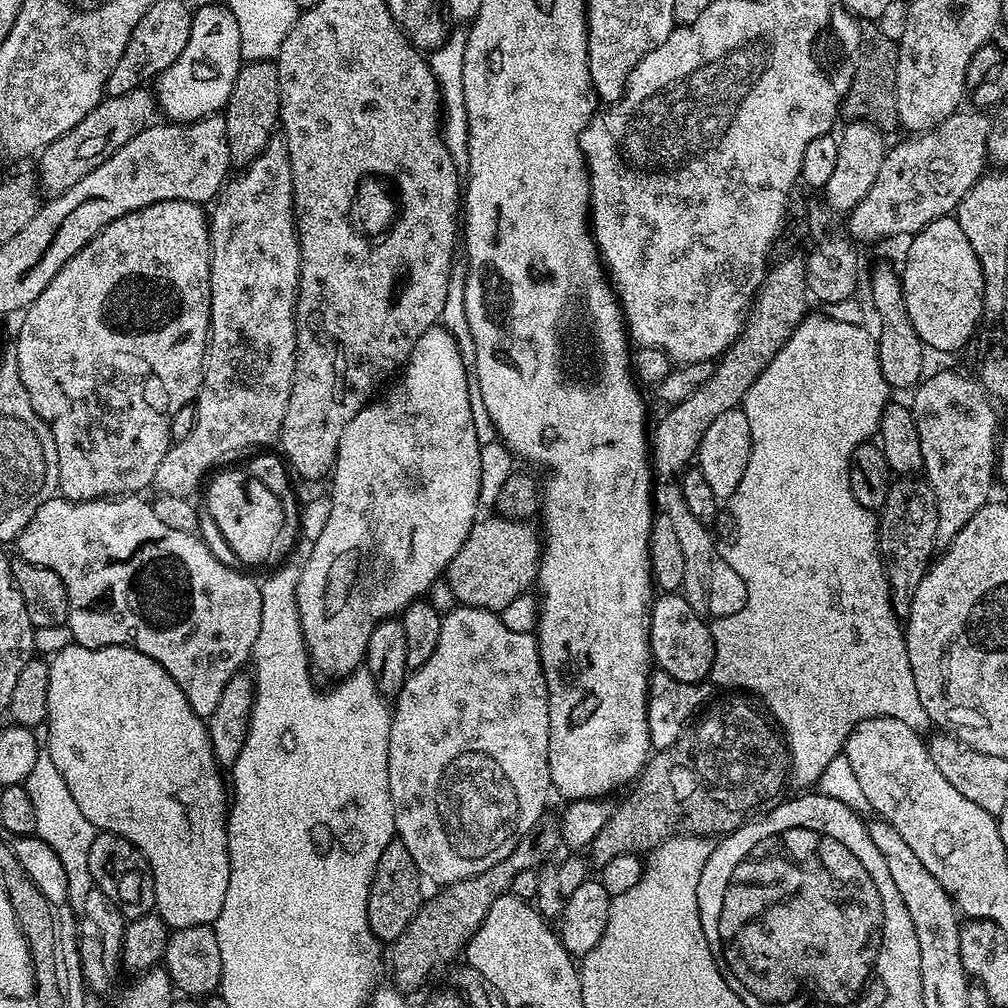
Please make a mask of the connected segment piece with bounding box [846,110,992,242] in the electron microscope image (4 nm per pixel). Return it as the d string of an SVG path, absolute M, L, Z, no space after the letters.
M958 110L950 114L938 126L931 128L929 132L904 138L901 144L896 144L885 151L882 158L882 166L878 170L878 178L874 178L874 186L866 193L866 198L858 202L852 211L847 213L848 220L847 235L853 241L880 240L883 236L904 236L920 232L932 220L943 216L952 216L956 208L962 202L962 198L985 175L988 158L988 139L990 138L991 119L983 111L964 112Z

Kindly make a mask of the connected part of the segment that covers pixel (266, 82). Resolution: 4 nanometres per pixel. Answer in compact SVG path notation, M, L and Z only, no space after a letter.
M250 60L241 63L238 78L230 90L230 98L222 112L226 122L226 138L230 142L233 165L247 166L274 139L280 119L280 87L278 70L272 60Z

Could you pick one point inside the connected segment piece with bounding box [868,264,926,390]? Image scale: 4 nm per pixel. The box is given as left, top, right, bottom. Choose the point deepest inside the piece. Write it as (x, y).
(901, 352)

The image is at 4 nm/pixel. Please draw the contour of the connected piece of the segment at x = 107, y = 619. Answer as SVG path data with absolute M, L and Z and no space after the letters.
M57 494L52 499L42 502L38 510L34 510L34 518L26 522L24 529L20 531L19 536L14 541L14 547L17 548L19 559L30 562L34 566L46 566L46 570L54 570L58 578L66 586L70 597L70 627L72 630L72 639L77 644L87 648L105 648L106 646L118 646L126 644L129 648L137 648L146 658L154 658L174 682L186 694L190 706L201 718L207 718L214 714L218 702L222 699L222 690L226 690L226 682L236 675L249 663L252 655L252 647L258 638L258 626L262 622L262 594L260 593L260 584L252 581L244 572L235 572L228 564L223 564L202 541L199 535L183 532L182 530L170 530L170 526L165 526L154 514L151 503L139 495L117 496L115 498L105 498L103 500L65 500L63 496Z

